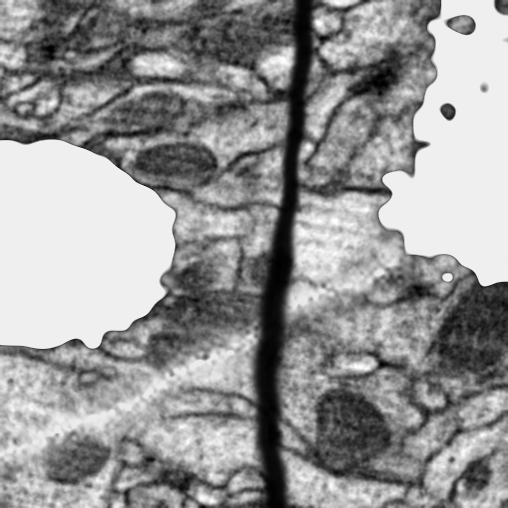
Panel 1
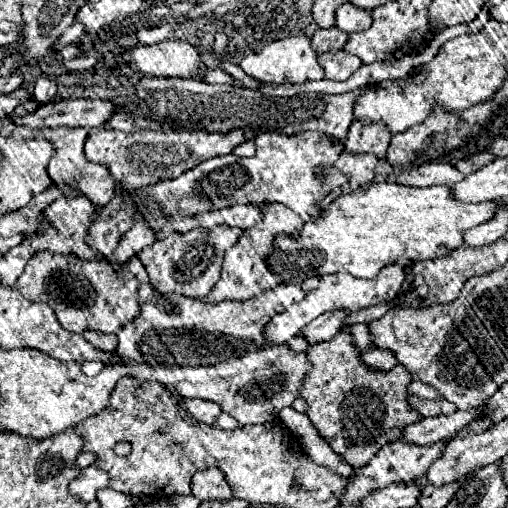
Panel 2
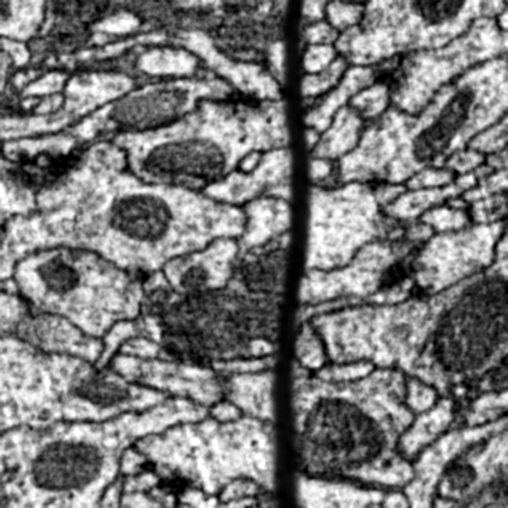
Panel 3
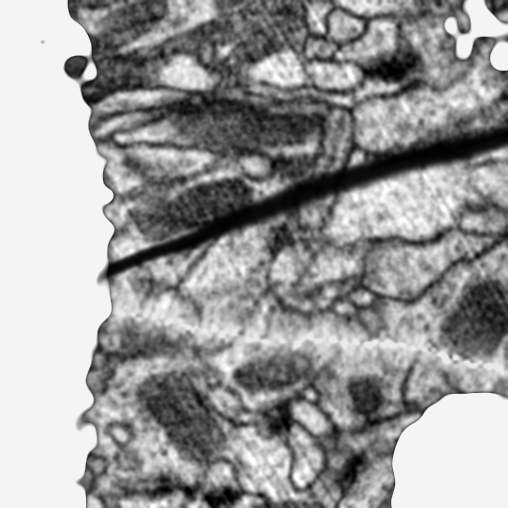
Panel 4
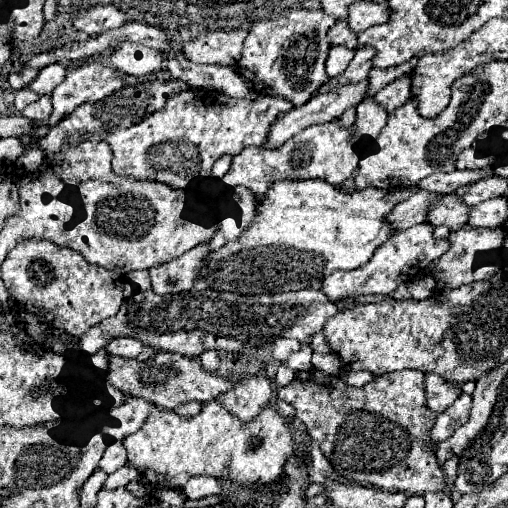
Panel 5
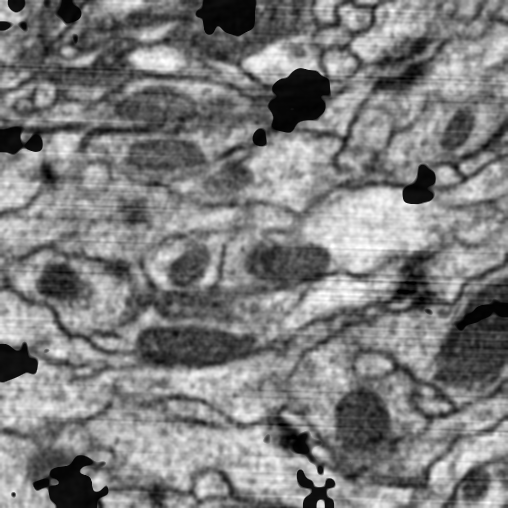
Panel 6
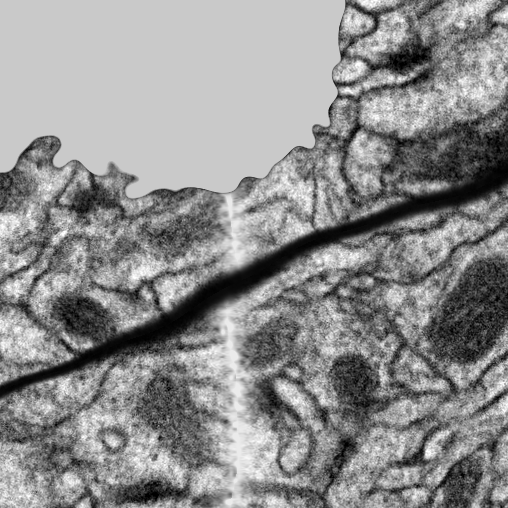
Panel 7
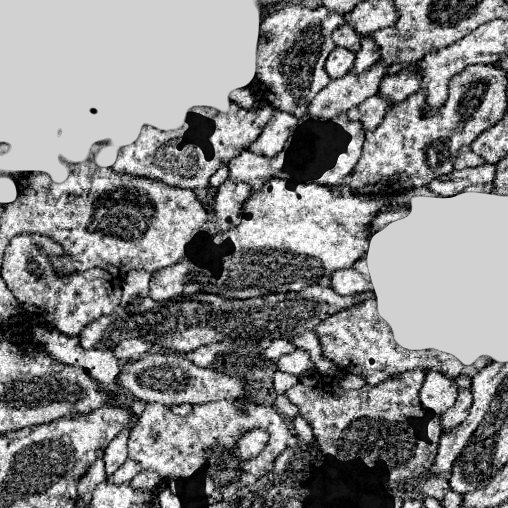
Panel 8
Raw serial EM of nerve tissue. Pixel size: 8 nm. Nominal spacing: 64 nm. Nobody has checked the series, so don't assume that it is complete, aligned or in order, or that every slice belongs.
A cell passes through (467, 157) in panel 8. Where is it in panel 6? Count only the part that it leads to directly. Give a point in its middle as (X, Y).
(467, 168)

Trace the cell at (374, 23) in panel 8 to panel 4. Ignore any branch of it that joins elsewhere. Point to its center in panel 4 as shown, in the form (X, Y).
(342, 28)

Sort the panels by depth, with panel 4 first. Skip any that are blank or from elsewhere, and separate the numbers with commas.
4, 7, 2, 6, 1, 3, 5, 8

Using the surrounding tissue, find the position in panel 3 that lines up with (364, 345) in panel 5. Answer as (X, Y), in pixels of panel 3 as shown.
(343, 343)

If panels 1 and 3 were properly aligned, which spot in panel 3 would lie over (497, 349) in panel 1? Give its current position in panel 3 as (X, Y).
(487, 353)

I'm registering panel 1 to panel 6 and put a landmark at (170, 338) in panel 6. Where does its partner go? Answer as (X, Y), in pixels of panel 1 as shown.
(185, 345)

